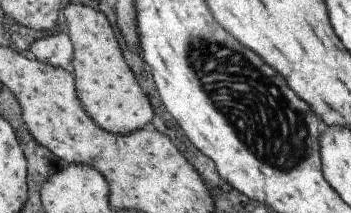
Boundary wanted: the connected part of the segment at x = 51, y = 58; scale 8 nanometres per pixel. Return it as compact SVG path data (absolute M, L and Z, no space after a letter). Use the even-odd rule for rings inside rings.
M59 32L39 38L31 43L29 50L41 62L72 72L70 68L72 44L67 34Z

